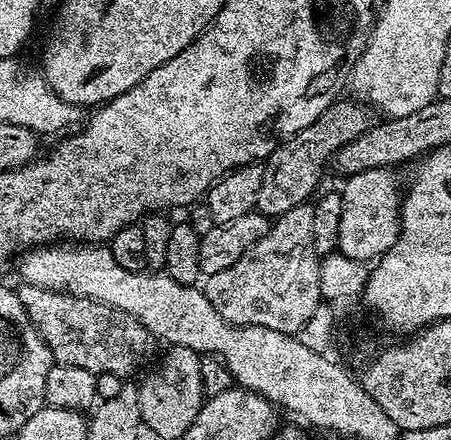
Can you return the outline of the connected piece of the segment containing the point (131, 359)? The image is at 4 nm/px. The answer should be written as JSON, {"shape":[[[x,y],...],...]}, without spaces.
{"shape":[[[21,286],[18,294],[30,321],[38,329],[38,333],[46,341],[53,360],[66,365],[78,365],[81,369],[90,369],[90,373],[96,376],[104,373],[112,373],[121,377],[132,375],[152,354],[158,346],[157,340],[130,313],[126,313],[117,307],[111,307],[106,303],[100,303],[97,299],[87,299],[84,295],[71,295],[69,291],[51,291],[45,287]]]}

